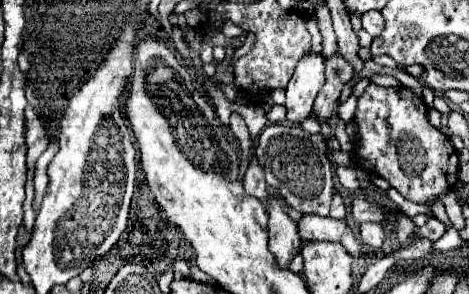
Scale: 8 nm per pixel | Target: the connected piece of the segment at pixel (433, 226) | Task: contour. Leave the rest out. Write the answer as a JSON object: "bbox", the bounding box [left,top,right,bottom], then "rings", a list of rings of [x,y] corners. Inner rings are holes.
{"bbox":[407,217,446,244],"rings":[[[432,217],[428,219],[427,223],[423,227],[416,227],[413,236],[409,238],[407,244],[411,244],[415,238],[425,238],[435,242],[440,239],[446,232],[446,225],[440,222],[437,218]]]}

